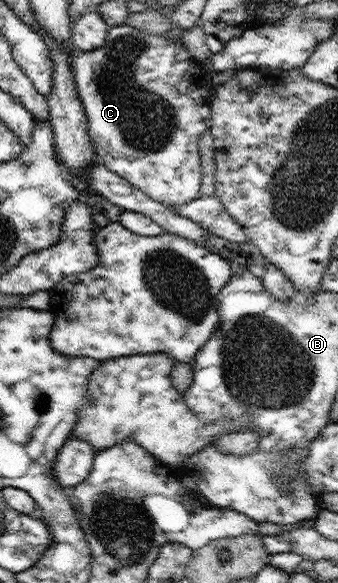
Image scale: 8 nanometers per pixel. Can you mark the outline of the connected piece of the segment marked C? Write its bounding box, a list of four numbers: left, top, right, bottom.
[69,24,215,207]

